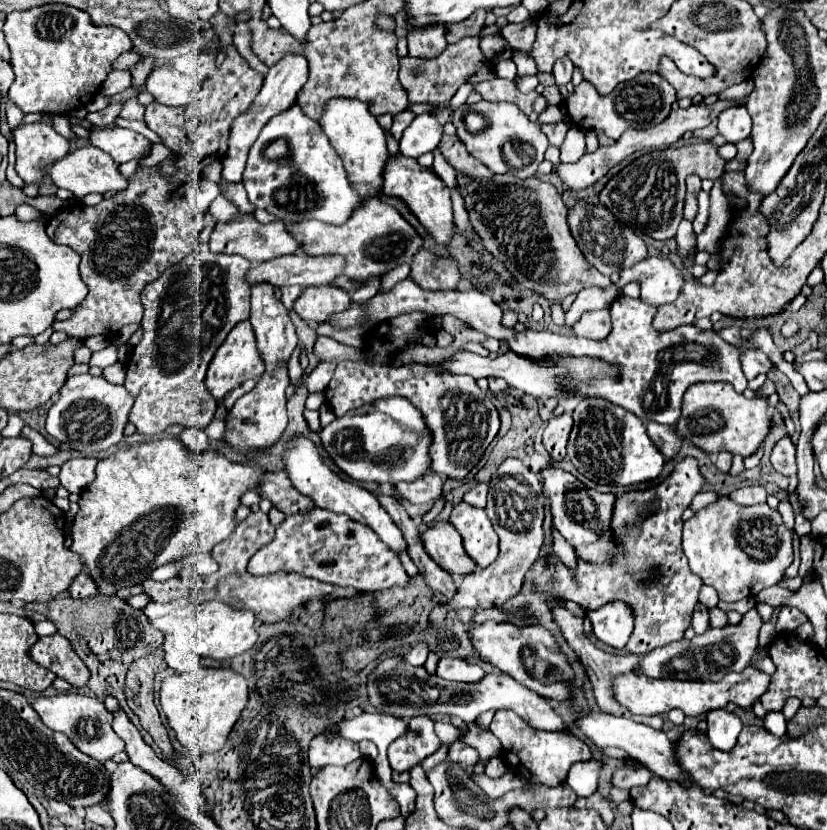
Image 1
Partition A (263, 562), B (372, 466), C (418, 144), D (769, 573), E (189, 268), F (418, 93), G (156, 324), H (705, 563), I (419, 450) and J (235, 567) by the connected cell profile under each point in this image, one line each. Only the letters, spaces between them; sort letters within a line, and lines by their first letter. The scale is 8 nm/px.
A
B I
C
D H
E G
F
J

